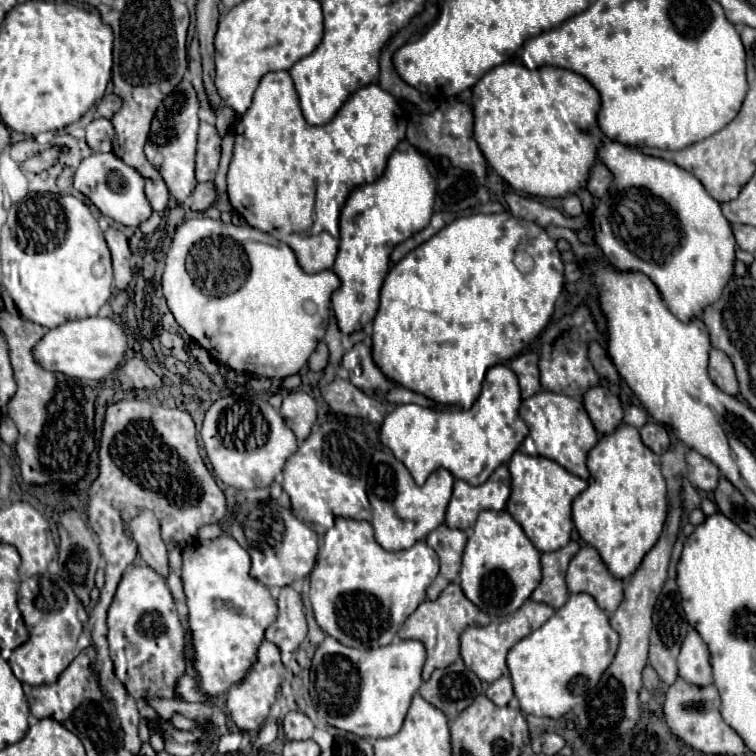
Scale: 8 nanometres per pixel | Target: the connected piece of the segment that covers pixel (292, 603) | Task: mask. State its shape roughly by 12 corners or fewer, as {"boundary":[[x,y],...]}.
{"boundary":[[284,587],[266,639],[292,653],[306,637],[300,595]]}

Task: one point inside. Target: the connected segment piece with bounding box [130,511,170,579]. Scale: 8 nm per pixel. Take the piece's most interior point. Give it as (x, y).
(145, 529)

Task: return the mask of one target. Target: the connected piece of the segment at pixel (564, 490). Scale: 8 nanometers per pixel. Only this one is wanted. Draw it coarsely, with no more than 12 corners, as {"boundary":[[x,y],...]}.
{"boundary":[[516,451],[508,513],[534,547],[570,541],[588,483]]}

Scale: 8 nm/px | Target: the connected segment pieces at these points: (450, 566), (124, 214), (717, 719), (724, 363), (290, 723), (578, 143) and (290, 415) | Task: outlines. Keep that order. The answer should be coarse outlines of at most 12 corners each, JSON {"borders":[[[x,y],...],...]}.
{"borders":[[[438,525],[426,539],[440,559],[440,577],[458,579],[466,535]],[[92,153],[74,187],[116,223],[152,213],[144,177],[114,153]],[[678,679],[666,693],[670,731],[698,751],[740,755],[714,685]],[[710,351],[710,379],[728,395],[738,395],[730,357]],[[290,711],[284,721],[288,741],[310,739],[314,723],[302,711]],[[504,63],[472,89],[474,137],[516,191],[588,185],[600,93]],[[302,391],[284,397],[280,417],[300,445],[316,423],[316,401]]]}

